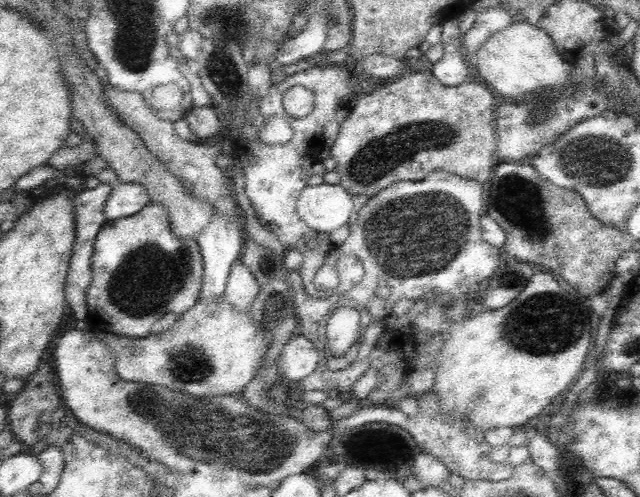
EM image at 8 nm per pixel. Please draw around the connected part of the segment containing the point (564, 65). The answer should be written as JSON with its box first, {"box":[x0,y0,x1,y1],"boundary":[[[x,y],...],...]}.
{"box":[473,22,573,101],"boundary":[[[515,22],[487,39],[474,54],[473,70],[484,78],[484,84],[497,96],[518,101],[542,86],[558,84],[566,88],[573,78],[572,63],[556,51],[551,37],[528,22]]]}

